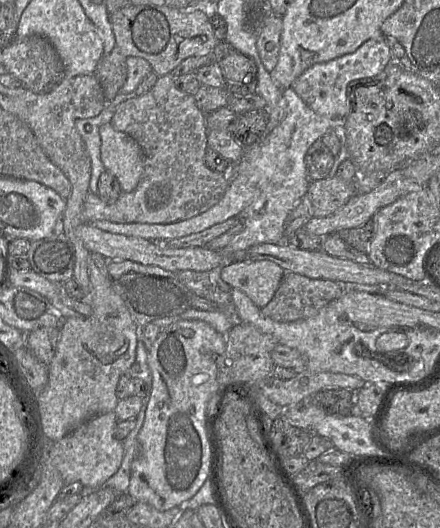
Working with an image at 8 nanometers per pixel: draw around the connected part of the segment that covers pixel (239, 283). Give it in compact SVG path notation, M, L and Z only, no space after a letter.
M233 261L221 270L221 279L245 293L262 309L273 298L285 271L272 261Z

